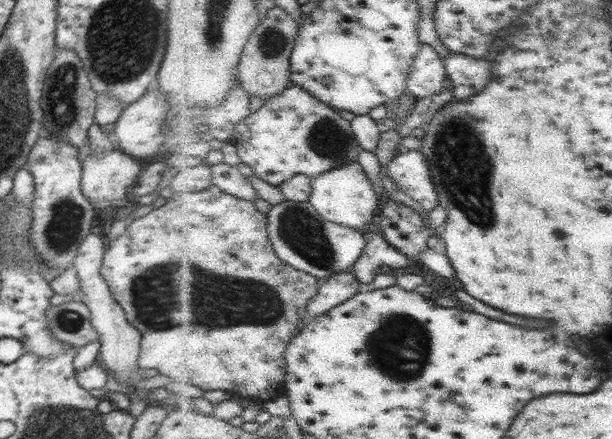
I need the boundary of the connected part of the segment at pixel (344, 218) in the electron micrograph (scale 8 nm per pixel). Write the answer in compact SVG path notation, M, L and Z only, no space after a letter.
M357 161L315 179L314 194L310 202L325 218L362 231L373 222L375 216L380 214L381 202L379 199L381 198L379 198L373 182L368 178L360 161Z

